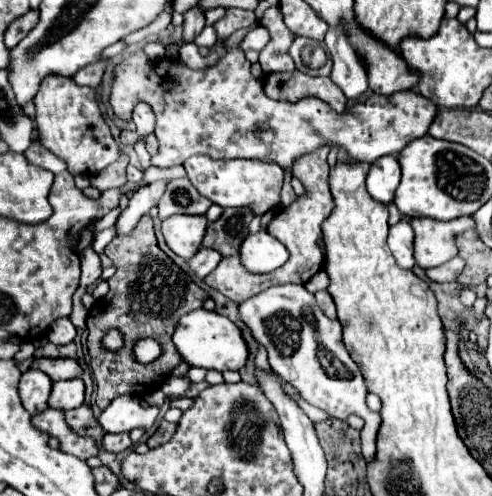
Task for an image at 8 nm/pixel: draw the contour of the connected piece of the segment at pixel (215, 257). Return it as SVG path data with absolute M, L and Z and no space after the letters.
M198 249L198 253L188 261L188 265L194 269L198 279L204 279L210 271L214 271L220 263L222 255L214 249Z

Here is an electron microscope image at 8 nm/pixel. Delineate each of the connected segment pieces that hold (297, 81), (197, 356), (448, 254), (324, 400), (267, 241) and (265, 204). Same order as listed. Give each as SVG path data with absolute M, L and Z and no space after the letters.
M298 69L288 73L270 73L264 77L264 93L272 99L298 101L306 95L320 97L334 111L342 113L346 109L344 93L330 81L330 77L310 77Z
M196 309L178 319L176 331L172 335L172 341L182 355L182 361L192 365L192 367L202 367L202 369L216 369L216 371L238 371L244 367L248 349L246 343L240 335L240 329L224 315L218 315L216 311L206 311L206 309Z
M470 215L466 217L458 217L452 221L438 221L438 219L428 219L428 217L414 217L410 221L416 237L414 237L414 257L416 263L422 269L432 269L438 265L444 265L446 261L454 259L458 255L456 249L456 239L466 231L466 229L474 229L474 219Z
M304 285L270 287L258 293L258 297L244 301L238 311L252 335L266 347L268 363L274 373L294 385L310 405L320 407L341 420L346 420L352 413L362 417L366 423L360 439L362 455L366 457L366 463L372 461L376 453L380 414L366 407L364 377L344 347L342 323L338 319L328 319Z
M266 231L248 235L240 245L240 261L250 273L270 273L288 261L284 245Z
M194 155L184 163L190 183L206 199L220 207L248 207L254 215L264 215L280 205L280 191L284 181L284 171L276 163L248 161L248 159L228 159L212 161L206 155Z

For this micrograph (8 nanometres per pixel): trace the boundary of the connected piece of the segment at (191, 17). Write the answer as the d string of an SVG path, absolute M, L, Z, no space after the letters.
M196 7L188 9L184 13L184 31L182 31L182 43L194 43L194 37L204 29L204 13Z

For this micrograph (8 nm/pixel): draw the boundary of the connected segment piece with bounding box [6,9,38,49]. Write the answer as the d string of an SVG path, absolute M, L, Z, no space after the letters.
M30 9L26 15L18 17L8 29L6 29L6 47L12 49L14 45L18 45L24 35L38 23L38 11L36 9Z

